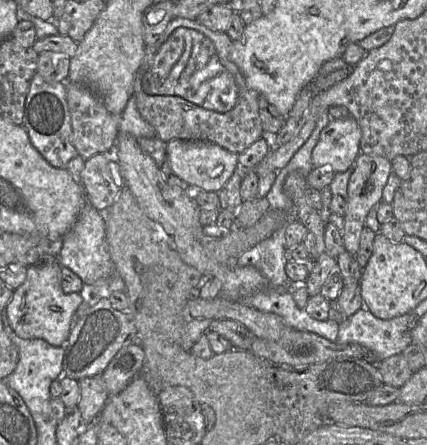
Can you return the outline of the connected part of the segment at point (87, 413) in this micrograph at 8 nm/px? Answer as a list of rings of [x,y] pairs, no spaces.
[[[101,375],[78,380],[80,398],[77,407],[85,426],[93,423],[110,398]]]

